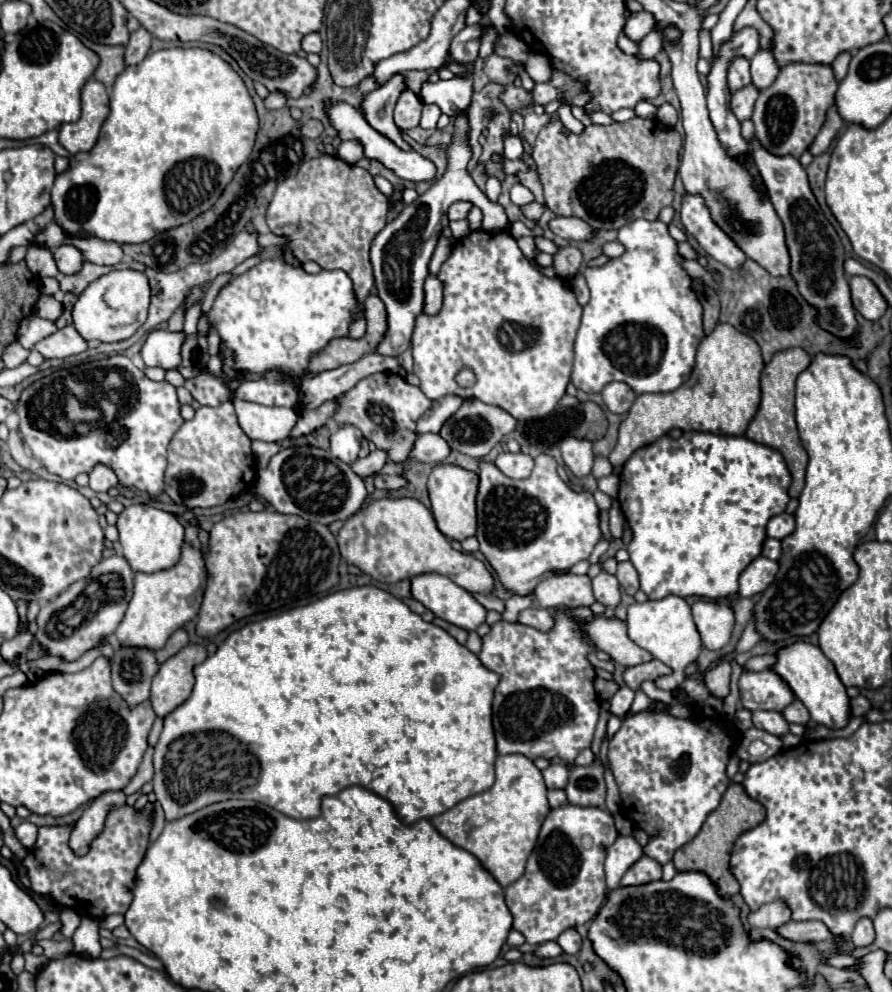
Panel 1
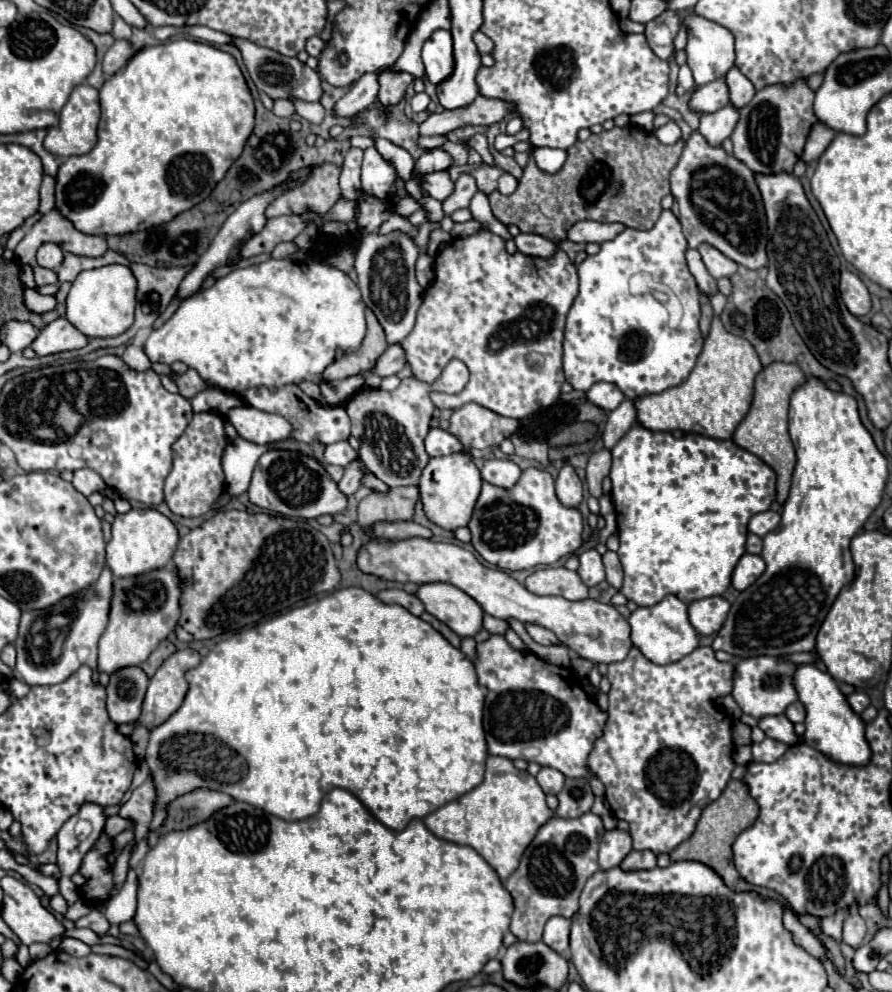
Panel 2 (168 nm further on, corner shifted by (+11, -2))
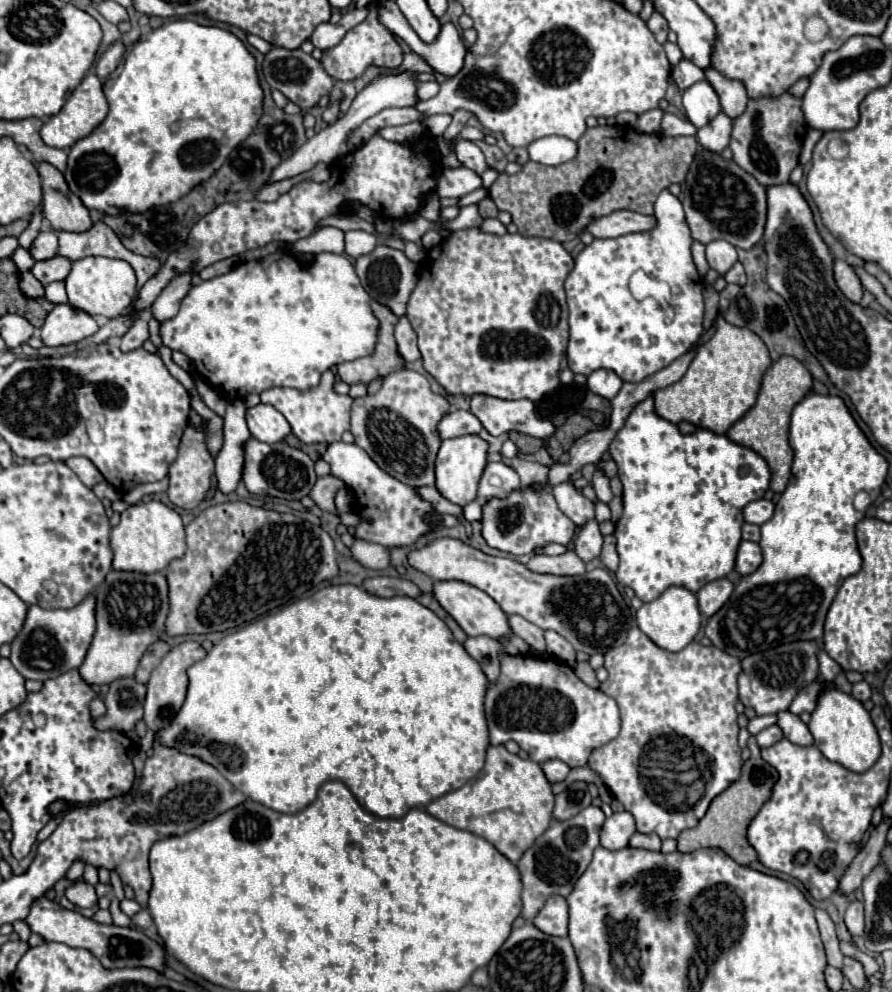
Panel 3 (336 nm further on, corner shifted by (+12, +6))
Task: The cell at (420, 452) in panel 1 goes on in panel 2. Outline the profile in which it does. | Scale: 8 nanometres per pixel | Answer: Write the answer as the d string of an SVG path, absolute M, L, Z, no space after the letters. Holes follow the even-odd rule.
M433 428L429 430L429 434L425 436L425 452L435 458L435 456L447 456L447 454L455 454L461 452L463 446L459 444L459 440L455 436L451 436L447 430L443 428Z

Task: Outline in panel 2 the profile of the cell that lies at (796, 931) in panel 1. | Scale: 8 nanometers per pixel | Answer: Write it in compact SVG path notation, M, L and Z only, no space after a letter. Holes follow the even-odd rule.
M841 910L841 912L837 912L837 914L829 916L829 918L823 918L823 920L821 920L821 930L823 930L823 934L839 942L839 940L841 940L841 926L843 926L843 920L847 918L847 914L849 914L847 910Z

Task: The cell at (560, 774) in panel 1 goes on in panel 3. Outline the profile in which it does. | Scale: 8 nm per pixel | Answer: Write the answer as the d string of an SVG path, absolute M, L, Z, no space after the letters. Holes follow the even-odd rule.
M548 760L548 762L542 764L542 770L544 770L546 778L554 784L554 782L562 782L568 776L570 766L564 764L562 760Z

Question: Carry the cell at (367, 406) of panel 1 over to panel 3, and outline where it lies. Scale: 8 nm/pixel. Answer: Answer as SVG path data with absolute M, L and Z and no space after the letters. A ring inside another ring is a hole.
M404 368L386 376L376 394L356 398L352 406L352 434L356 444L364 448L384 472L412 488L436 484L434 462L442 442L438 436L438 422L448 412L448 408L428 408L438 404L438 394L424 392L424 388L430 390L430 386L424 386L424 376ZM408 386L412 386L412 392ZM414 402L422 402L424 406Z

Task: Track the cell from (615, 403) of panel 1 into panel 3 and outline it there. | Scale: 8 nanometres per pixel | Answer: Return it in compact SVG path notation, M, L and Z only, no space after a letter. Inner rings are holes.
M594 370L588 376L588 388L594 394L612 400L622 388L622 378L618 374L612 374L612 370Z

